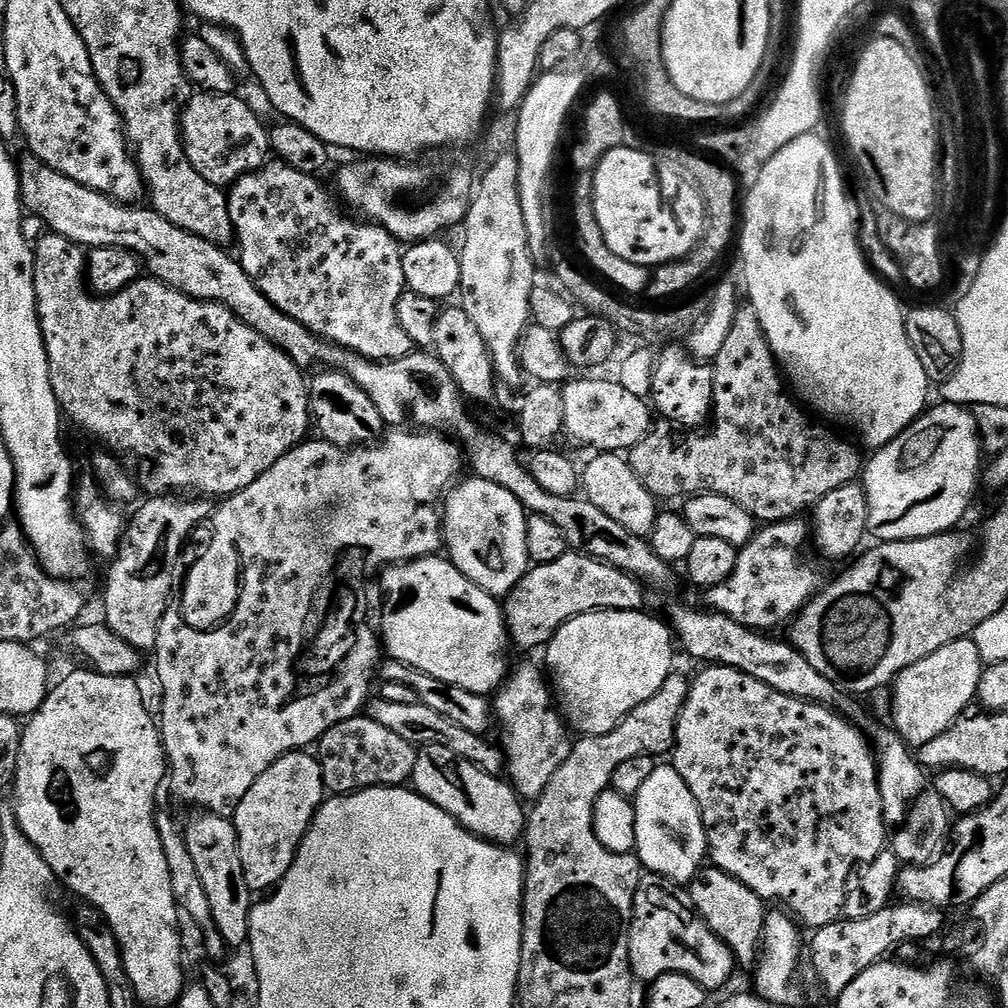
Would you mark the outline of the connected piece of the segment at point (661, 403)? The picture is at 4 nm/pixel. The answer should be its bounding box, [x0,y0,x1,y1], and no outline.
[650,343,714,430]

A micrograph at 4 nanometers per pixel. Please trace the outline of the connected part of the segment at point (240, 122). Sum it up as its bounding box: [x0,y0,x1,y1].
[180,94,270,190]

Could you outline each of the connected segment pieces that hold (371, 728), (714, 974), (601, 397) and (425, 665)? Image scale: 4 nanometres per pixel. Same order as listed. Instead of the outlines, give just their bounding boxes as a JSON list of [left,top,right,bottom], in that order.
[[318,714,417,796],[628,874,738,990],[562,378,654,454],[378,554,510,697]]

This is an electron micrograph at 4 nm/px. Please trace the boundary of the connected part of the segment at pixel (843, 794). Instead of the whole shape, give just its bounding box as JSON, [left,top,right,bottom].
[670,666,889,930]

